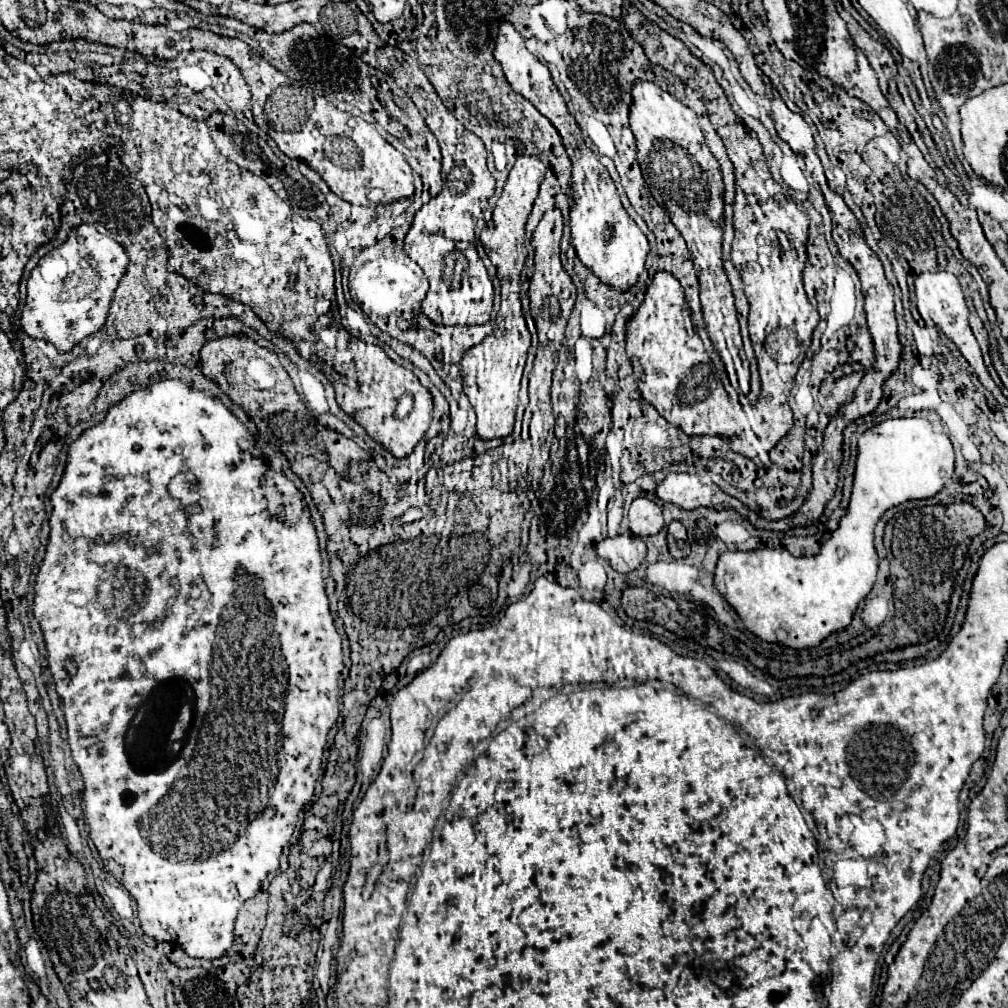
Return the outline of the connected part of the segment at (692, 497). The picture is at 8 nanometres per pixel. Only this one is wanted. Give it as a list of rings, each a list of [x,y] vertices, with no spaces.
[[[669,474],[657,486],[657,498],[677,504],[685,510],[699,506],[713,506],[713,496],[719,492],[717,486],[703,486],[695,474]]]

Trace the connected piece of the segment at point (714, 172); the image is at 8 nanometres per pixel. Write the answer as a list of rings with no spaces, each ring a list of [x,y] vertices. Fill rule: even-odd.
[[[635,80],[631,96],[633,102],[629,108],[629,122],[637,140],[637,162],[653,198],[659,206],[663,206],[669,212],[671,222],[685,238],[687,248],[693,256],[693,264],[701,284],[699,296],[709,338],[715,350],[719,352],[731,382],[750,382],[749,362],[742,350],[742,337],[741,332],[739,337],[731,284],[721,264],[723,180],[719,162],[705,144],[697,114],[691,108],[681,104],[677,98],[673,98],[669,92],[661,90],[653,82]],[[736,356],[742,361],[735,362]],[[738,367],[744,368],[744,374],[737,376]]]

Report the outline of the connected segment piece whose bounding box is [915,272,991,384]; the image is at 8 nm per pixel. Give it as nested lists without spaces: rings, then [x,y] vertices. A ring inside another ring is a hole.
[[[923,272],[923,274],[919,274],[915,278],[915,298],[917,298],[919,314],[921,316],[927,314],[935,322],[935,326],[939,326],[943,330],[943,334],[949,340],[953,340],[953,344],[959,348],[959,352],[965,356],[965,360],[971,364],[971,368],[975,372],[979,372],[979,376],[987,376],[987,378],[981,378],[981,382],[991,384],[987,368],[983,364],[983,356],[981,356],[979,344],[977,344],[975,336],[973,336],[971,328],[969,328],[969,322],[967,322],[969,310],[967,310],[959,280],[953,274],[949,274],[949,272]]]

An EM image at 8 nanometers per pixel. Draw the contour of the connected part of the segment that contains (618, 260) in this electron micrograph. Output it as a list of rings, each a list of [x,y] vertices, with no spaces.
[[[501,22],[499,26],[499,36],[495,42],[495,60],[501,64],[511,88],[523,98],[527,98],[557,128],[563,146],[569,154],[573,166],[571,190],[567,194],[571,208],[571,238],[573,238],[571,242],[579,260],[587,268],[591,268],[593,274],[601,278],[601,282],[617,290],[629,290],[643,272],[645,258],[649,252],[647,236],[639,230],[639,226],[629,218],[629,214],[621,206],[619,194],[615,190],[615,184],[607,168],[601,166],[599,158],[585,144],[575,118],[569,114],[563,96],[559,94],[557,86],[551,80],[549,68],[541,64],[525,48],[521,34],[513,28],[511,22]]]

